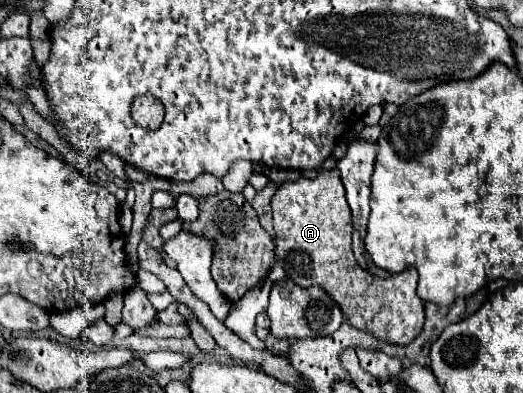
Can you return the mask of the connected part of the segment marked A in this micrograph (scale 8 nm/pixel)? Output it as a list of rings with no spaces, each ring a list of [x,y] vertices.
[[[324,170],[314,180],[298,178],[296,182],[280,184],[278,192],[272,196],[272,212],[274,212],[274,230],[276,230],[276,258],[282,262],[286,276],[292,278],[302,288],[320,286],[324,292],[334,298],[346,316],[348,324],[356,330],[370,332],[378,340],[388,344],[404,346],[416,338],[424,324],[424,302],[416,296],[418,272],[416,268],[408,268],[392,278],[378,278],[370,272],[362,270],[352,256],[352,220],[350,210],[344,198],[344,186],[340,182],[338,170]]]

